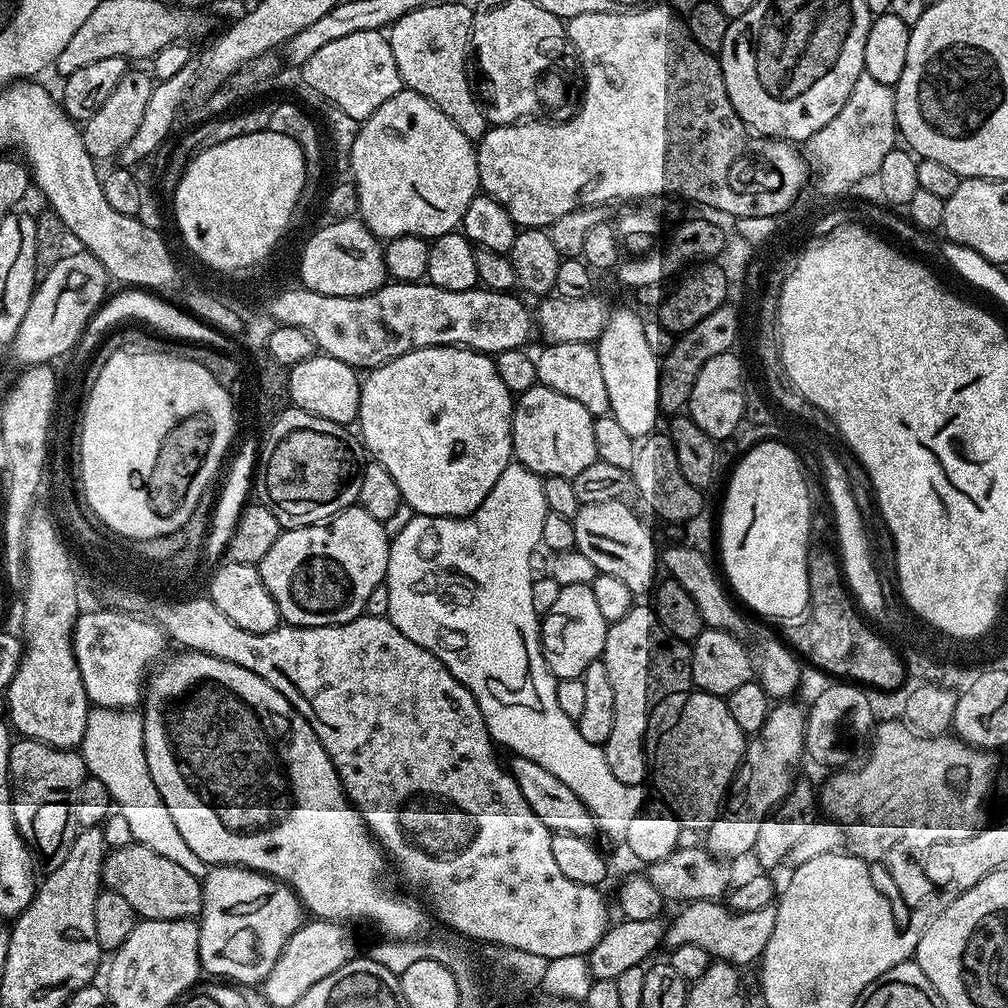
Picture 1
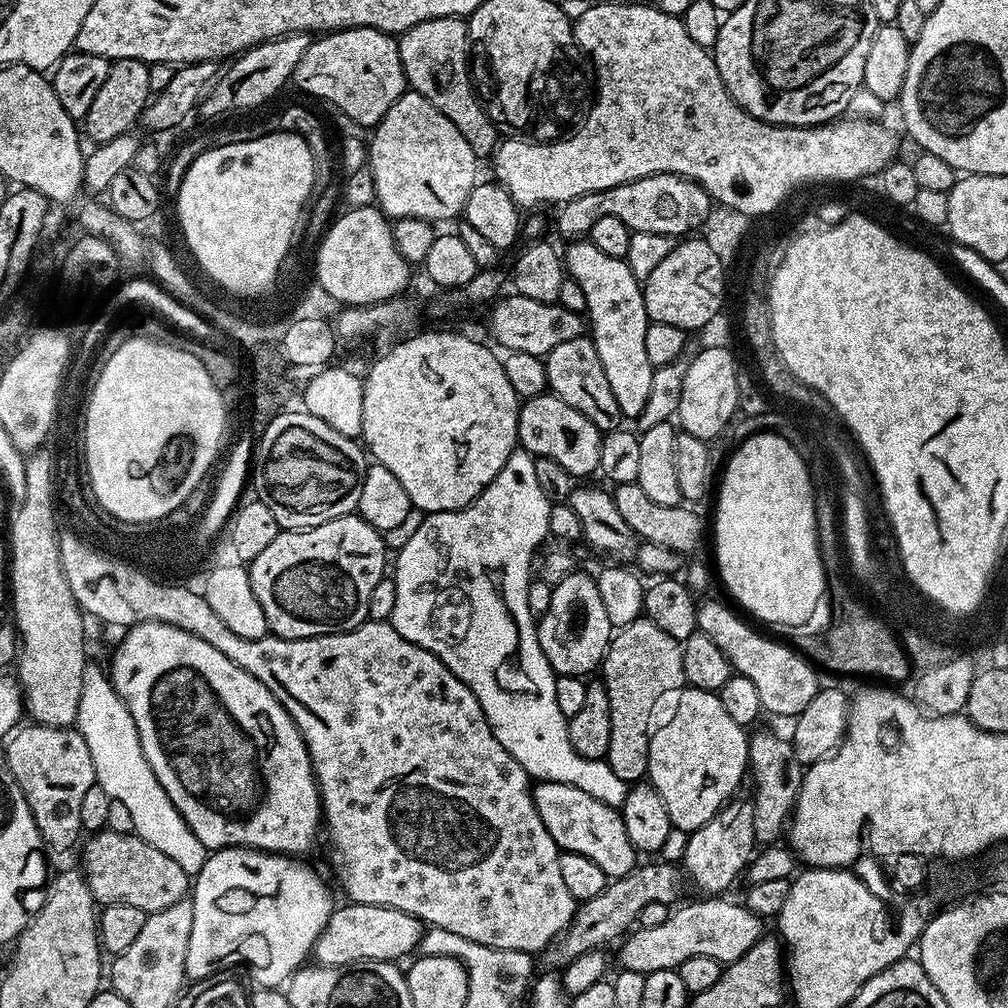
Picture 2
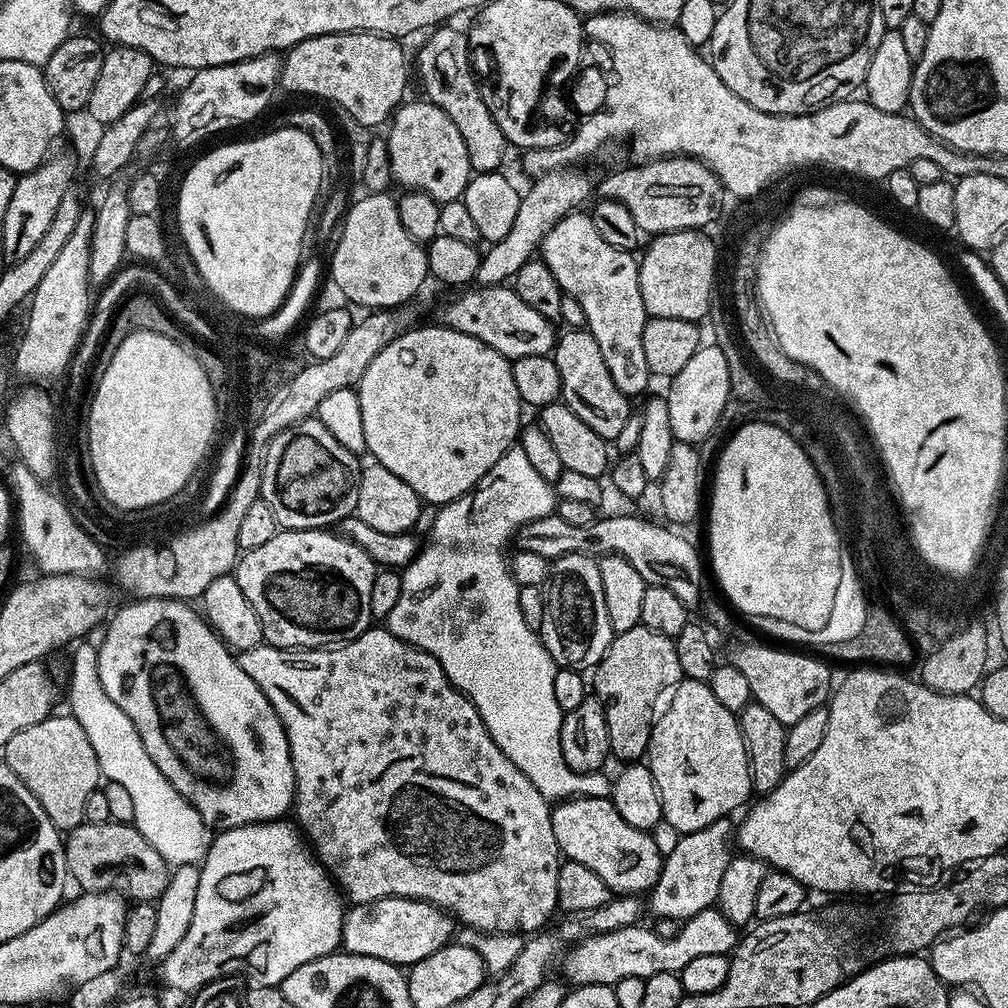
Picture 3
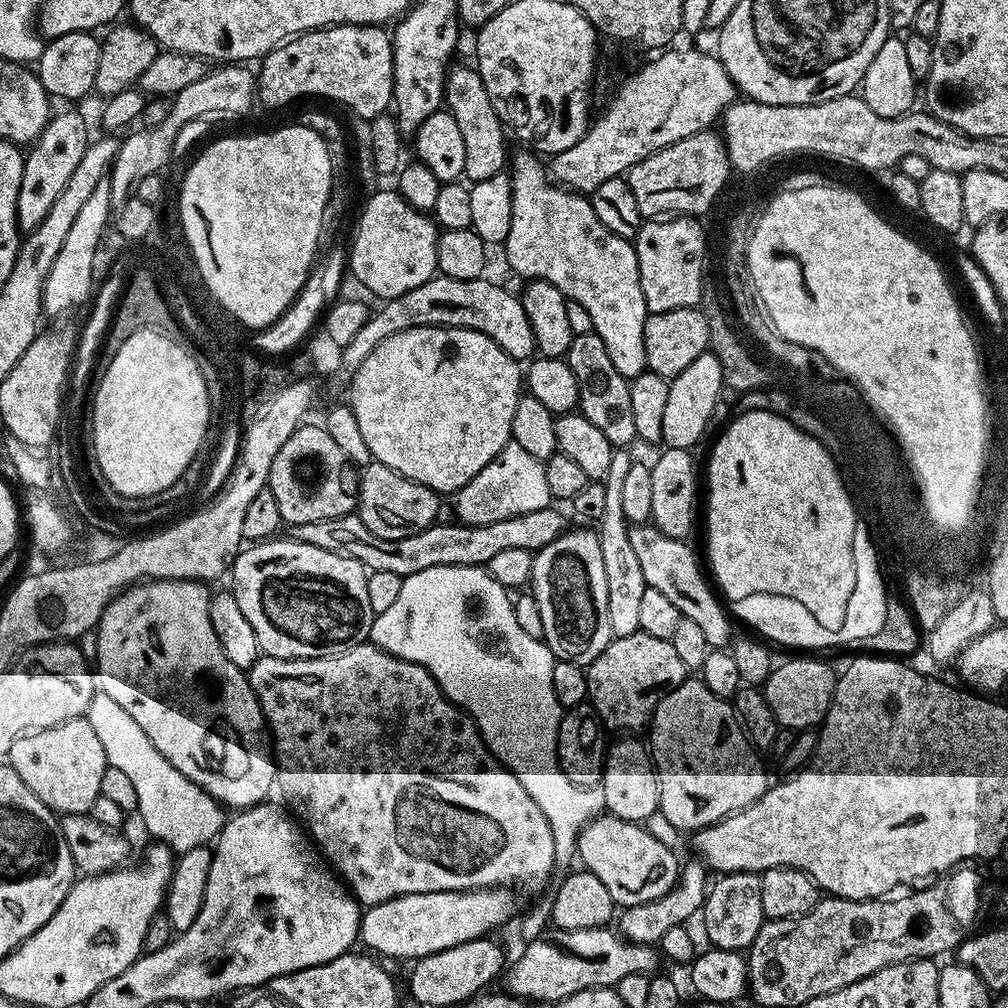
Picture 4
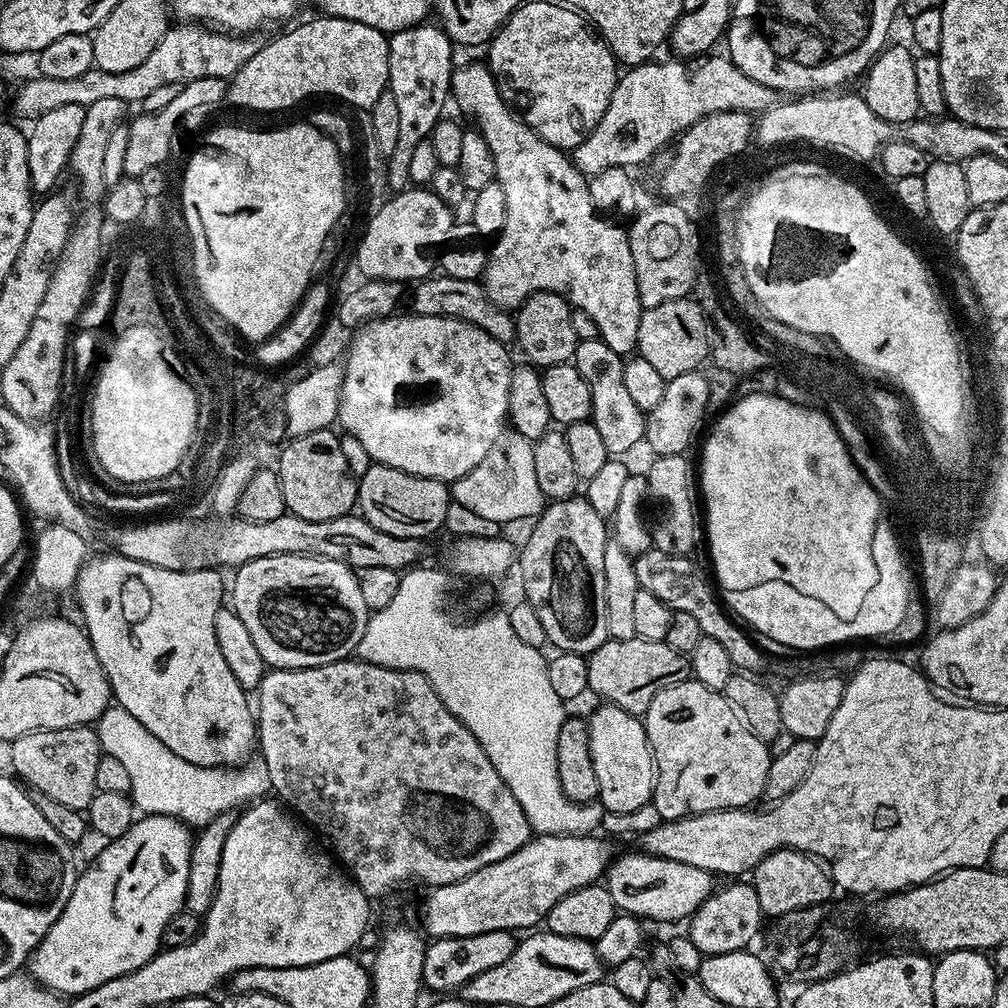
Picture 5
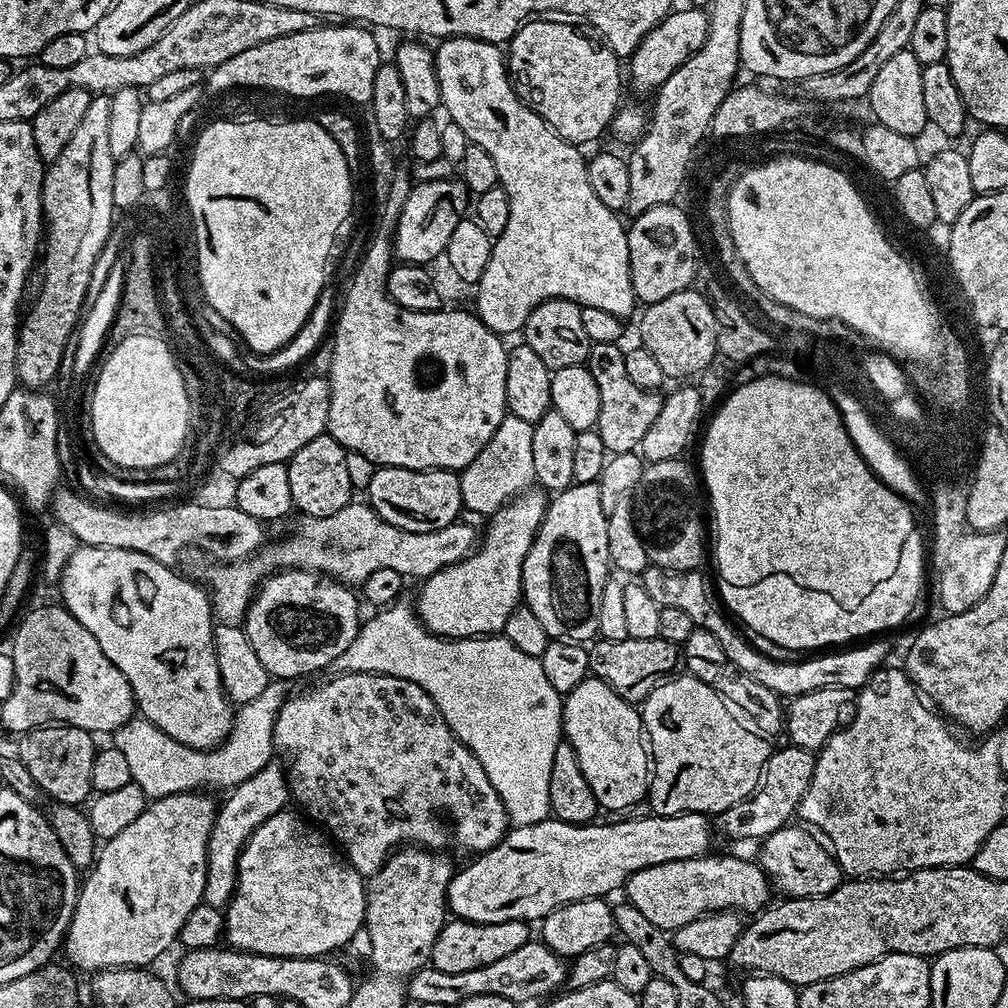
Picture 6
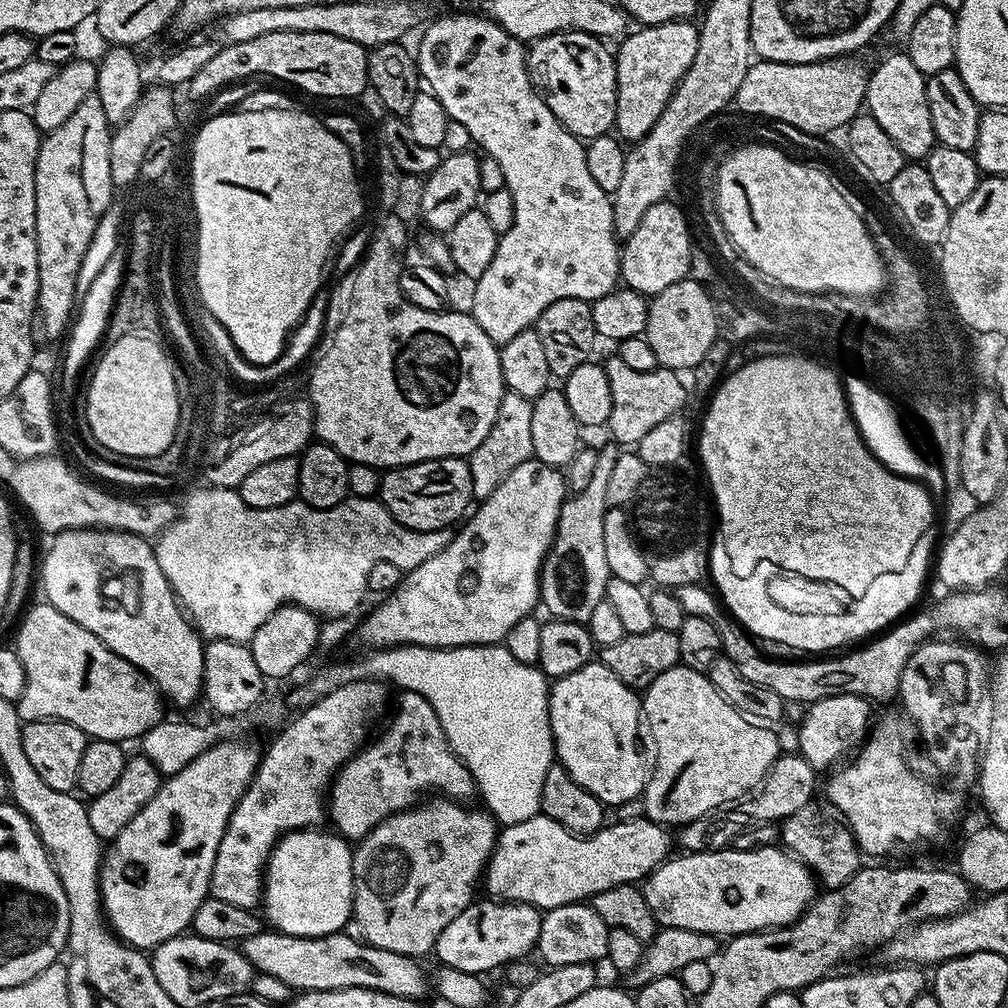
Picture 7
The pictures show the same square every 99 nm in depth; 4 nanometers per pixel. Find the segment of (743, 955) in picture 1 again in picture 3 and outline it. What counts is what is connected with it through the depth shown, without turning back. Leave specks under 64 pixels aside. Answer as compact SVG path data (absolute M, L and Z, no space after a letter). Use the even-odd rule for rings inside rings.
M713 906L694 914L682 923L674 938L660 938L651 927L640 928L639 923L629 928L609 932L594 932L568 949L562 961L563 979L569 985L610 984L615 986L622 978L649 980L654 974L679 973L694 958L701 954L722 954L728 956L738 943L737 925L731 924Z

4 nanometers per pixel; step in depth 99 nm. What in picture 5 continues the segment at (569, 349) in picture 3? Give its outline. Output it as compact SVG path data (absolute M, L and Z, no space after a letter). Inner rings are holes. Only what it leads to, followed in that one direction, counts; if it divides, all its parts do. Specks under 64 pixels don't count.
M603 338L594 340L582 340L576 347L574 363L576 369L586 378L590 386L590 398L592 399L592 424L598 426L598 431L602 434L606 442L606 450L609 457L624 458L627 452L644 440L644 426L646 414L630 398L629 391L626 390L622 370L624 369L625 357L619 356L610 346L606 346Z

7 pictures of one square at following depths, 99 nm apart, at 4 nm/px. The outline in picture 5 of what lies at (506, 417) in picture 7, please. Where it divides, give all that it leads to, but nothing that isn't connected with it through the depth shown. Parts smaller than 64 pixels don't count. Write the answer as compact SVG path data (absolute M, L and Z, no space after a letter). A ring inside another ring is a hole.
M506 430L490 446L490 454L462 478L451 481L453 501L461 504L476 516L492 520L495 516L529 516L535 518L544 511L546 501L542 490L538 490L538 478L534 474L533 441L522 434Z

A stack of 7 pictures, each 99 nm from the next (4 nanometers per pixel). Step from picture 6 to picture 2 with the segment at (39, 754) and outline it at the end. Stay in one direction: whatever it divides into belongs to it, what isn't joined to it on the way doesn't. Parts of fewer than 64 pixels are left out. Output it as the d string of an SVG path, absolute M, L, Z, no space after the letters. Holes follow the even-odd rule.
M29 723L29 728L20 726L7 737L8 749L3 749L2 754L8 760L10 774L18 782L30 810L34 814L34 822L42 834L45 845L49 849L57 848L64 852L76 839L82 836L80 823L82 822L82 797L86 790L96 783L94 762L90 758L90 746L86 746L86 738L75 727L55 728L52 725Z

